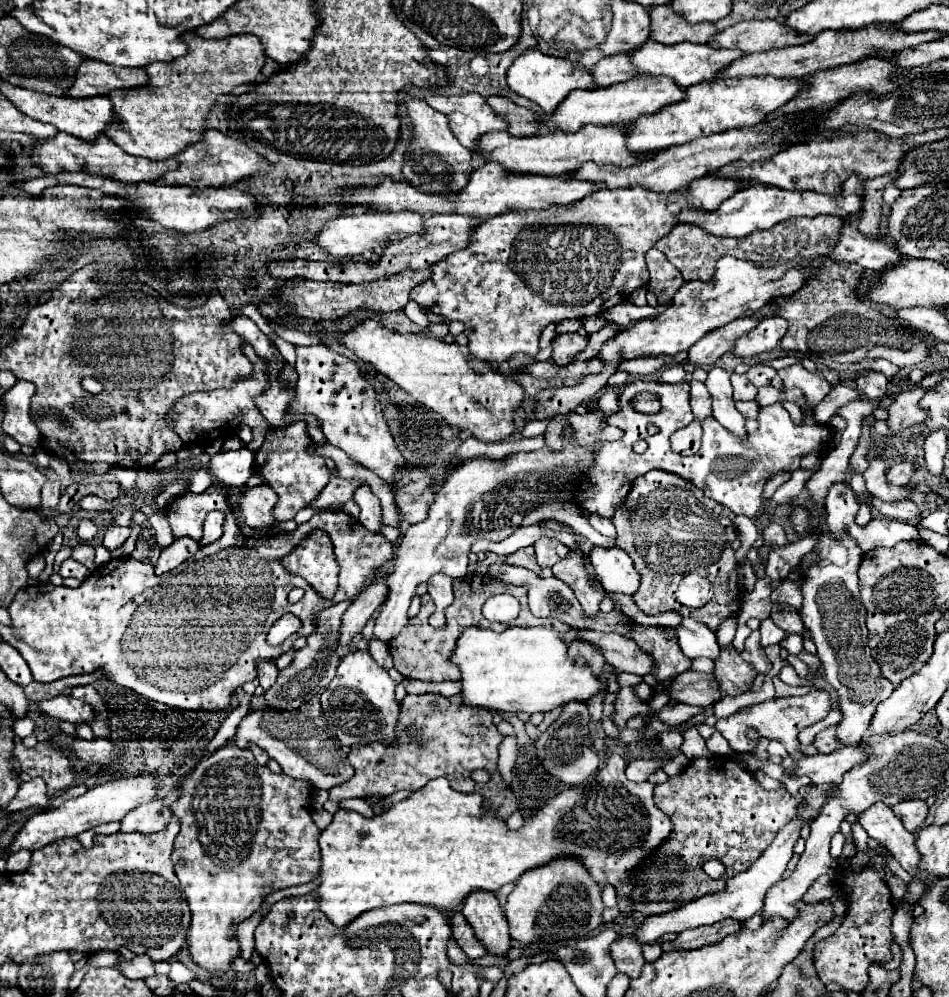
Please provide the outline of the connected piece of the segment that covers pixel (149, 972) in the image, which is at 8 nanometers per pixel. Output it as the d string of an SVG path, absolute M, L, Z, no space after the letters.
M140 954L140 956L134 956L132 960L122 960L122 966L120 966L120 972L126 974L128 978L148 978L148 976L154 976L156 970L154 970L156 962L152 962L152 958L148 958L146 954Z

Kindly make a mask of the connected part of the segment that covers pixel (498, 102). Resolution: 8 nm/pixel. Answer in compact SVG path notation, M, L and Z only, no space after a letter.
M488 96L488 106L492 106L496 116L502 116L508 122L508 132L514 136L532 136L538 132L534 124L534 114L528 108L516 106L512 100L504 96Z

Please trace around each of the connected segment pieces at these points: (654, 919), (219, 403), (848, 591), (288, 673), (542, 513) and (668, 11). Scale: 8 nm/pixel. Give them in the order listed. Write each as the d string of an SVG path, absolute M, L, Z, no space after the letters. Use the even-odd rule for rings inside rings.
M796 818L792 820L790 824L786 824L778 836L774 838L772 846L768 846L768 850L742 874L736 874L732 878L728 878L726 882L726 888L722 892L716 892L716 894L708 894L708 896L702 896L702 898L696 898L692 902L688 902L686 906L680 906L676 910L670 910L670 912L662 912L662 914L654 914L654 916L648 916L644 918L632 932L632 936L636 938L636 942L642 942L642 944L658 944L658 940L666 934L666 932L684 932L684 930L690 930L690 928L698 928L698 926L704 926L704 924L714 924L714 922L720 922L724 918L734 918L734 920L748 920L752 918L756 912L762 910L762 904L764 904L764 896L768 892L768 888L772 884L776 884L778 880L782 880L782 874L786 872L786 864L788 860L792 858L792 848L794 848L794 842L800 838L800 828L802 828L802 822Z
M244 344L244 354L253 364L252 378L250 379L250 391L245 391L245 379L237 382L232 388L220 388L220 390L212 390L212 392L192 392L182 396L172 410L166 414L166 424L172 426L172 430L176 430L176 434L182 438L182 442L186 446L190 444L208 444L214 434L224 428L224 426L238 426L238 424L248 424L252 428L252 440L247 446L250 452L255 453L264 442L266 430L268 426L264 426L264 416L260 414L260 410L252 404L254 397L258 398L262 394L264 388L268 388L268 374L266 374L266 364L262 362L262 358L256 354L256 350L250 344ZM252 383L254 385L251 385Z
M794 508L792 524L800 536L808 532L818 532L816 550L820 558L806 570L806 578L802 582L804 602L800 608L800 616L804 626L812 632L812 640L818 648L822 676L838 690L840 710L844 718L838 724L836 736L842 740L844 746L860 744L866 736L876 706L894 690L894 686L880 674L880 668L868 650L868 630L864 624L866 610L860 602L856 576L856 570L862 562L862 552L852 538L836 540L828 534L826 528L816 528L814 524L810 524L810 516L802 508Z
M344 600L344 602L338 602L330 608L326 608L320 614L314 634L308 636L308 646L296 652L294 662L288 668L280 670L274 686L264 694L264 700L266 700L268 708L272 708L272 710L298 710L302 704L312 700L318 692L322 692L330 684L330 680L336 674L336 666L340 662L340 656L338 656L340 644L338 644L338 634L336 632L338 632L338 626L340 626L340 618L350 604L352 604L352 600ZM322 632L328 632L328 634L322 636Z
M568 426L568 446L564 450L534 450L534 452L516 452L500 460L488 456L474 456L460 462L444 484L434 492L434 502L428 510L428 518L410 524L396 546L396 558L392 558L392 572L386 578L388 596L378 608L378 618L374 626L374 636L390 642L408 626L410 600L420 582L428 582L430 576L442 572L452 578L466 576L468 552L476 540L500 542L508 538L516 528L538 524L540 520L554 518L570 524L580 536L592 544L614 544L614 540L598 534L590 524L586 514L576 510L576 498L580 484L588 470L592 468L594 452L600 450L602 442L596 446L576 446L570 442L576 438L572 426Z
M652 6L650 18L652 18L650 38L662 44L678 44L678 42L706 44L712 38L712 34L716 34L712 22L688 24L670 6Z

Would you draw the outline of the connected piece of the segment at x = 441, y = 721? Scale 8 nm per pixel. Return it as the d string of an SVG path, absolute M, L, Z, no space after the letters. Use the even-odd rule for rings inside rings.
M420 694L420 696L406 696L400 704L400 714L396 720L396 738L392 744L386 742L370 742L368 746L352 746L348 754L348 762L354 766L356 774L340 784L334 786L330 792L330 800L342 800L342 798L366 798L366 796L388 796L396 790L418 790L428 780L444 776L450 780L452 788L456 792L478 792L484 798L484 804L490 808L496 818L506 820L518 806L510 790L506 790L500 782L500 776L496 774L496 760L498 760L498 746L504 740L504 736L498 732L496 724L492 722L490 710L470 708L462 702L460 696L440 696L440 694ZM474 770L486 770L490 772L490 782L478 784L472 780Z

